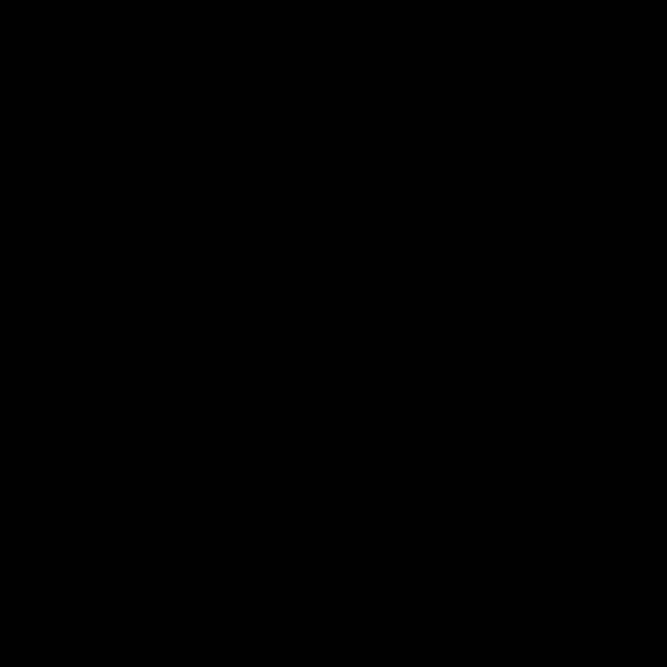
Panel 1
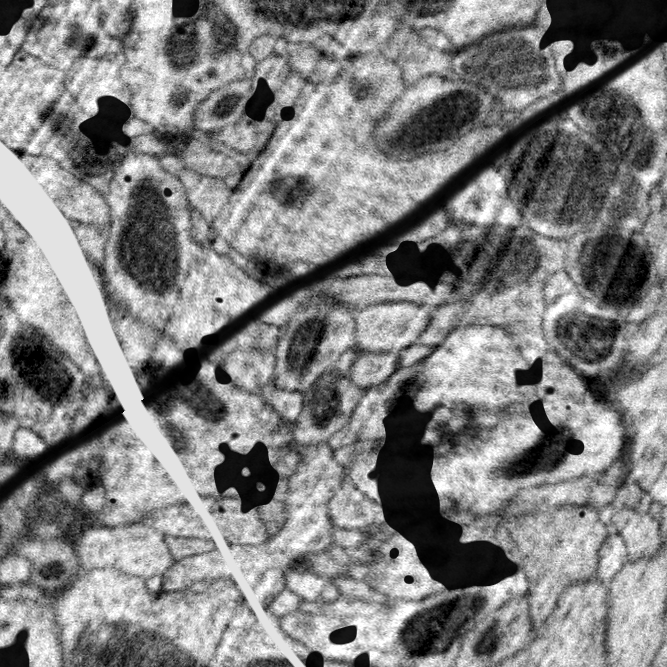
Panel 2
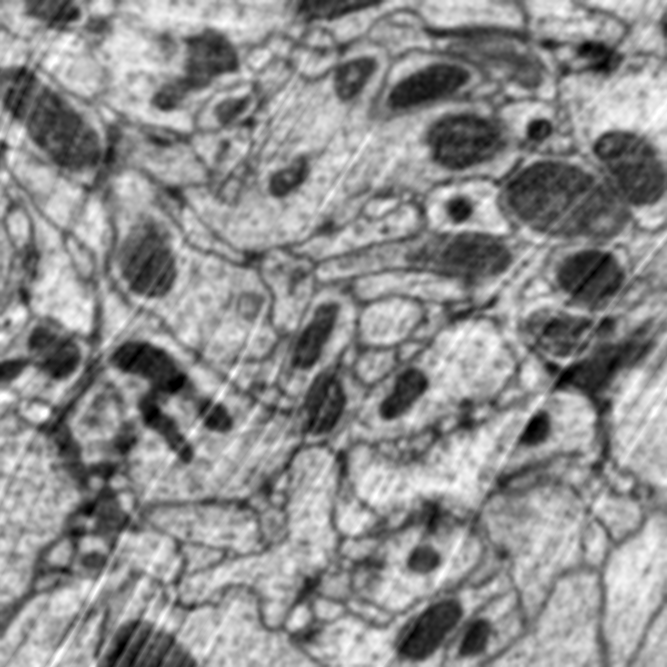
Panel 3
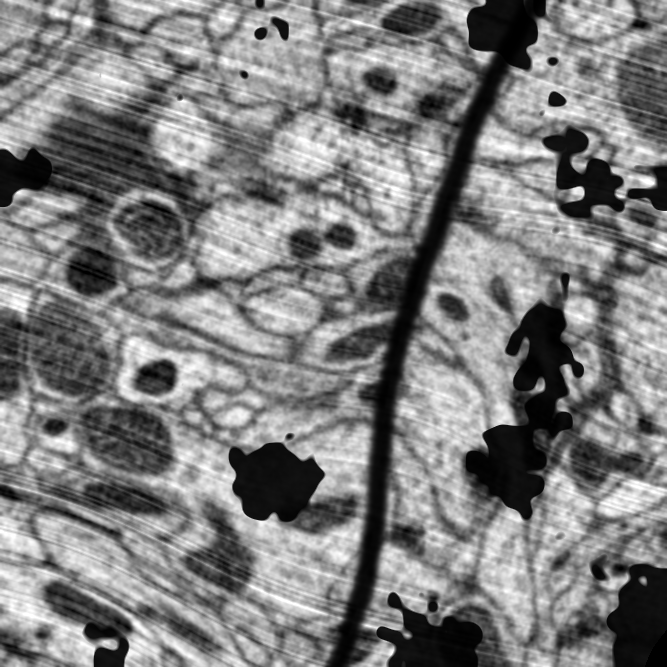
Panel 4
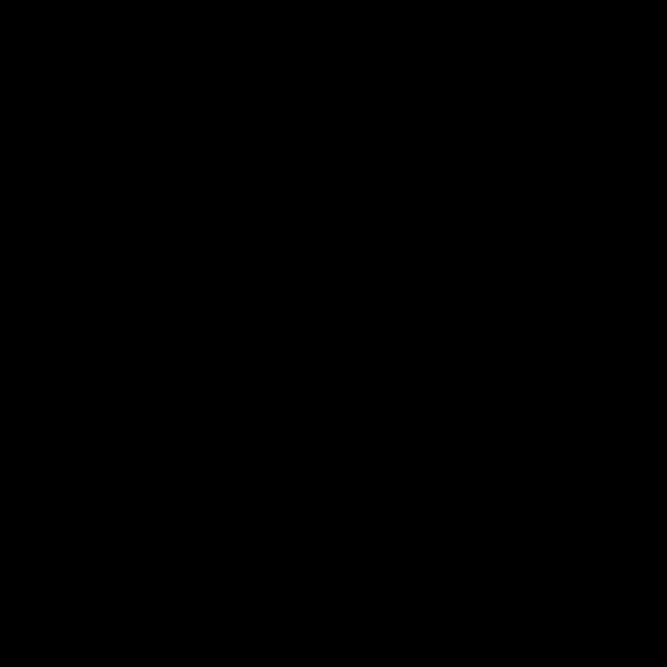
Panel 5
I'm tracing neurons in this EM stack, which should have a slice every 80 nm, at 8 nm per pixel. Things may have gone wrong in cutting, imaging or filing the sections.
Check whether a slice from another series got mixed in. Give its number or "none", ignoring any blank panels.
none

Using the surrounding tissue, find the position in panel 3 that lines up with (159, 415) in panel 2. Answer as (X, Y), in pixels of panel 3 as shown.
(169, 431)

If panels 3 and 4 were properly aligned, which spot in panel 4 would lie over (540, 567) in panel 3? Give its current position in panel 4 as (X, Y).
(293, 20)

